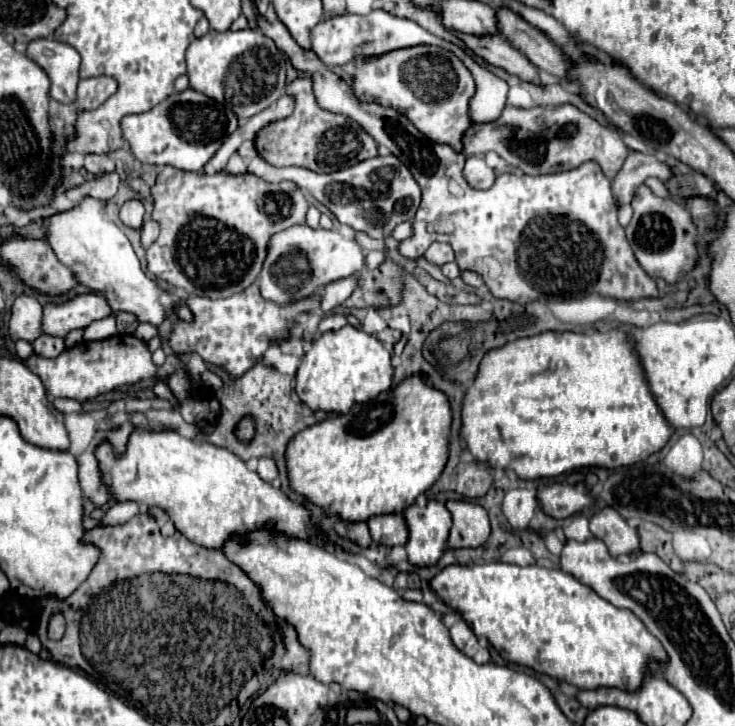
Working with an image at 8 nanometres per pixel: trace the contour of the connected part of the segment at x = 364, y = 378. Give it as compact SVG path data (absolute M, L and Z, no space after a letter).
M345 324L341 330L325 332L313 342L313 348L303 356L303 362L295 376L295 390L301 402L307 404L313 412L325 410L347 414L353 404L373 400L391 388L391 358L392 355L385 350L383 342L379 342L375 336Z

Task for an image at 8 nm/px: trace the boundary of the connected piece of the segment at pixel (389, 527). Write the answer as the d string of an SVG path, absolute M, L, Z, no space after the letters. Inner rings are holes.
M387 514L387 516L373 516L367 520L373 542L393 548L393 546L405 546L407 542L407 524L401 514Z

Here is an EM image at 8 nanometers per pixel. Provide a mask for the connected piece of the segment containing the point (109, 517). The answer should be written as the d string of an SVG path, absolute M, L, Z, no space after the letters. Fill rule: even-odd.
M115 502L113 506L107 508L105 516L101 518L101 524L103 526L119 526L119 524L125 524L137 512L139 512L139 504L135 504L135 502Z

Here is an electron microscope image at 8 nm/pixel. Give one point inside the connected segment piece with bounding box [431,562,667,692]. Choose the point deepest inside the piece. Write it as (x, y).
(544, 618)

